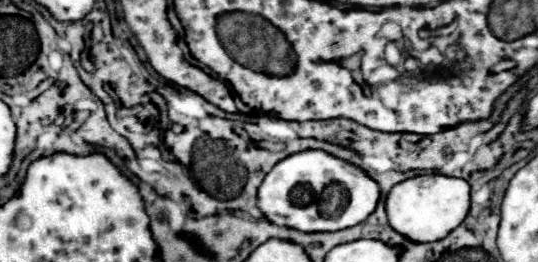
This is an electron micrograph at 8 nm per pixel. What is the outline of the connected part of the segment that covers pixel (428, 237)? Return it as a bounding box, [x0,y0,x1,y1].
[385,173,469,243]

